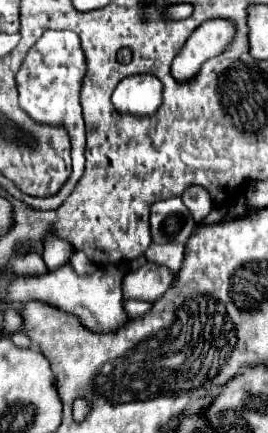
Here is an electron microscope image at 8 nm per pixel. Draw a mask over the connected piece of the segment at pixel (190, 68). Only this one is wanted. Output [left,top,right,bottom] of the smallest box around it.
[172,18,236,82]

